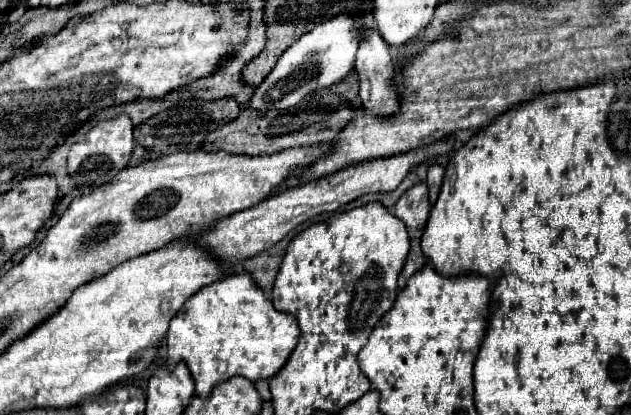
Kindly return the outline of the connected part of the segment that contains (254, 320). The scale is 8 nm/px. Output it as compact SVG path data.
M232 273L224 279L202 287L198 293L194 293L178 311L178 315L170 321L170 329L166 335L168 341L168 365L174 367L180 359L186 361L198 397L208 397L212 387L230 379L232 375L242 375L250 381L256 379L270 379L278 369L286 363L288 355L296 347L300 329L296 325L296 319L292 313L280 313L264 295L264 291L256 285L250 273Z

